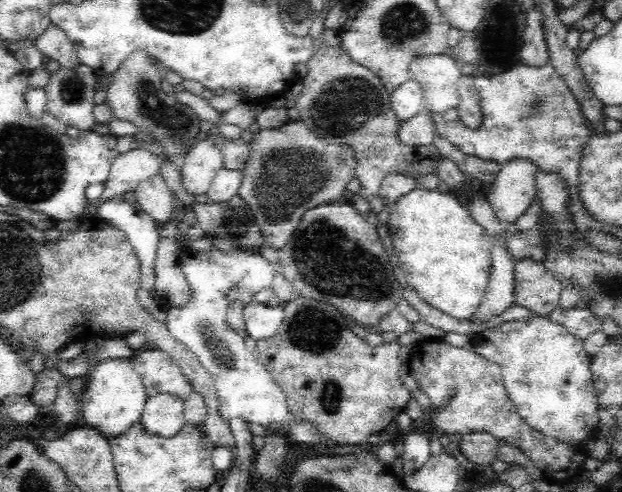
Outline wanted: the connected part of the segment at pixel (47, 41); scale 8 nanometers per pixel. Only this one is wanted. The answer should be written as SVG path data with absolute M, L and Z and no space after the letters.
M49 25L45 29L45 33L41 37L37 37L37 41L33 41L35 47L51 57L53 61L57 61L61 67L65 69L73 69L77 65L81 65L81 61L77 59L77 51L75 51L75 45L69 41L67 33L63 29L59 29L57 25Z

